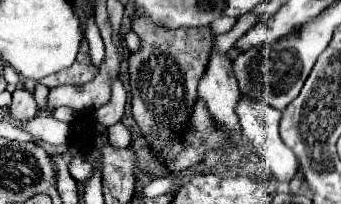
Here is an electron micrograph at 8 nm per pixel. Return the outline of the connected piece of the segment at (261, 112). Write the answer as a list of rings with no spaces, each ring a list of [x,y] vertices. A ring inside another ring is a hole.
[[[240,98],[238,118],[242,134],[252,140],[260,156],[270,164],[274,178],[278,182],[290,184],[298,170],[298,158],[278,134],[280,112],[272,106],[266,106],[266,102],[250,102]]]

